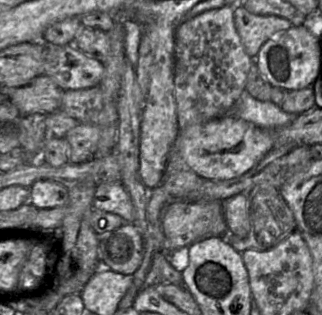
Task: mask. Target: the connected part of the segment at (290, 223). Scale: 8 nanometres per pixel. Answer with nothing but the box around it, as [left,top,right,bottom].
[229,184,297,253]

